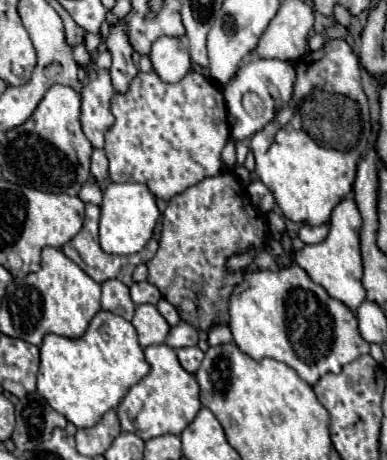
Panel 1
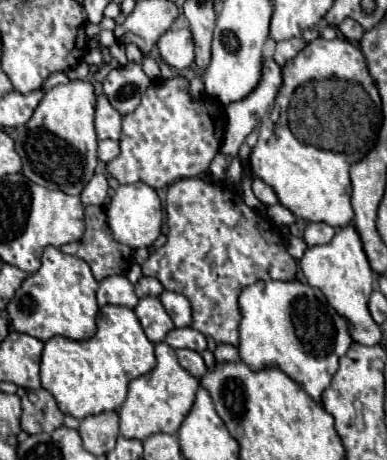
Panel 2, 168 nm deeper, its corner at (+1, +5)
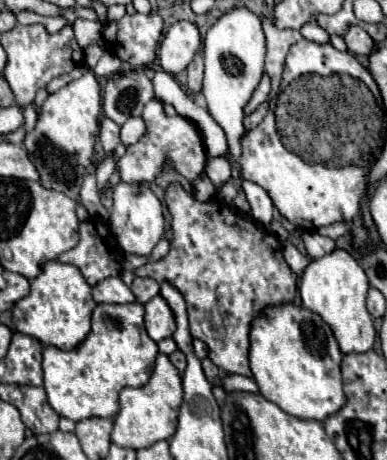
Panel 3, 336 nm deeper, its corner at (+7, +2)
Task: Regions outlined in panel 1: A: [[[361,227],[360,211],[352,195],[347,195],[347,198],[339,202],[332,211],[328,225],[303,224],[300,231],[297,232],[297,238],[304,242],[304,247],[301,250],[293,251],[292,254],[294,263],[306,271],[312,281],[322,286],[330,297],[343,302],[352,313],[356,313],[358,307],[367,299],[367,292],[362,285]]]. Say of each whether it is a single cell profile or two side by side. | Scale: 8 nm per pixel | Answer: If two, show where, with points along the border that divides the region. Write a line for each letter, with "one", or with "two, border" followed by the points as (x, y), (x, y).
A: two, border (328, 225), (328, 233), (322, 241), (304, 245)

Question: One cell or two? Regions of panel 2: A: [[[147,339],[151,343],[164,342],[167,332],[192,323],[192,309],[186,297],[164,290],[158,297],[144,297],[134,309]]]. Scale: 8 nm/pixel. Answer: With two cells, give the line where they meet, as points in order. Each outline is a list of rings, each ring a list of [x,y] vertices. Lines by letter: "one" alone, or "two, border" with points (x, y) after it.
A: two, border (158, 298), (166, 312), (175, 326)

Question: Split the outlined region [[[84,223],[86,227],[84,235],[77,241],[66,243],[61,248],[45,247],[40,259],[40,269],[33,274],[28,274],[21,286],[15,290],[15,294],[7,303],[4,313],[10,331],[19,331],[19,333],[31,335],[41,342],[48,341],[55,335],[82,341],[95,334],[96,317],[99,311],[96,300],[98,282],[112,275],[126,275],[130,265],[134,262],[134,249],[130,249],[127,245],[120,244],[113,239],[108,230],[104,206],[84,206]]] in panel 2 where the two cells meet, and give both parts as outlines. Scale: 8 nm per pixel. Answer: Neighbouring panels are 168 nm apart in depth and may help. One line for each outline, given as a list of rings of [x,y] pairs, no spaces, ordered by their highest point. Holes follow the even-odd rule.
[[[98,205],[84,206],[84,223],[86,227],[84,235],[77,241],[62,245],[60,251],[86,261],[97,282],[112,275],[126,275],[130,265],[134,262],[134,249],[113,239],[108,230],[106,208]]]
[[[47,246],[40,259],[40,269],[28,274],[7,303],[4,315],[8,329],[31,335],[41,342],[55,335],[75,341],[89,339],[96,330],[97,291],[98,282],[86,261],[62,253],[60,248]]]

